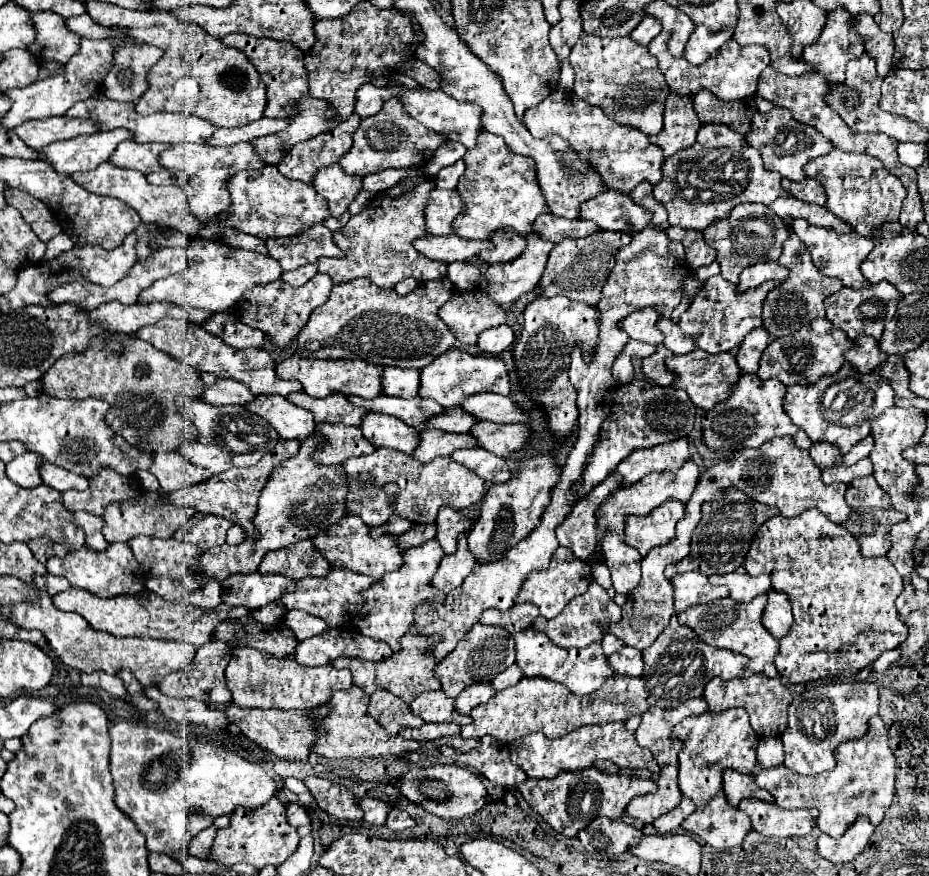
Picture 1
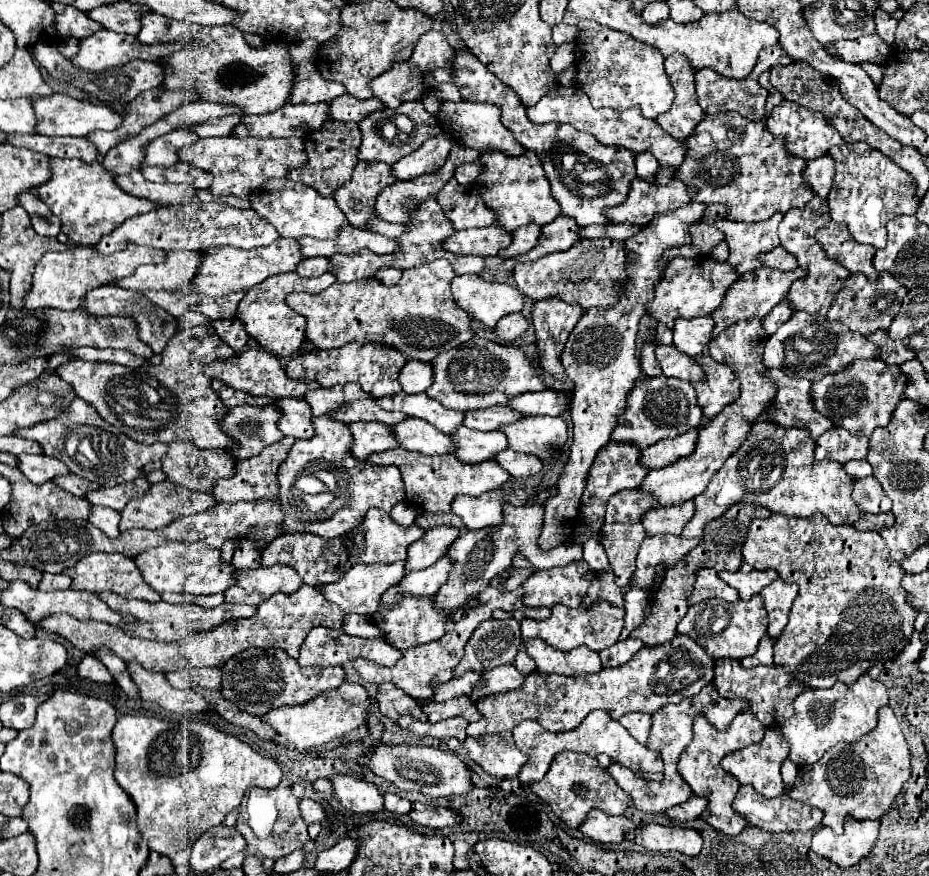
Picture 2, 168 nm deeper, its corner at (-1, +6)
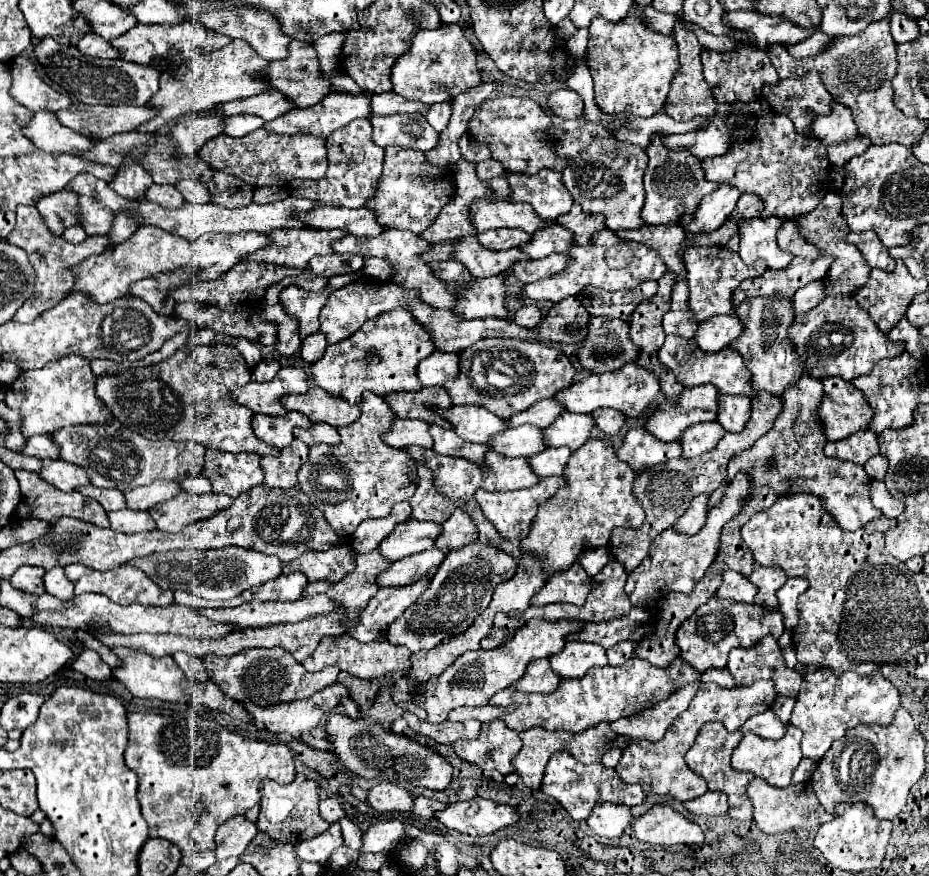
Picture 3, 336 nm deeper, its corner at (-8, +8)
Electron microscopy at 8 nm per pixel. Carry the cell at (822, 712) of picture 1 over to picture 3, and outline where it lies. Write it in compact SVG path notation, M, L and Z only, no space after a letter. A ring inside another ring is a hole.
M816 670L810 674L804 674L802 690L796 698L796 706L792 710L790 722L802 730L802 754L812 760L820 760L830 744L838 738L842 738L848 730L862 724L870 712L874 702L874 724L888 726L894 720L894 712L900 706L900 692L898 688L888 682L880 672L872 672L868 676L858 674L842 674L840 678L834 678L828 670Z

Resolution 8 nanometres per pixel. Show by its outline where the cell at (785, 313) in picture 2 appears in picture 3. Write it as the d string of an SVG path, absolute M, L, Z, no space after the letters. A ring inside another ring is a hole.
M810 282L792 296L794 314L806 314L824 300L824 282Z

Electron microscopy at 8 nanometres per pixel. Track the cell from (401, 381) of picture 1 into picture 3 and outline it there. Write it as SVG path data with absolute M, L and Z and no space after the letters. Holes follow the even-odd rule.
M434 350L434 354L418 364L418 380L422 386L444 386L458 374L458 354Z

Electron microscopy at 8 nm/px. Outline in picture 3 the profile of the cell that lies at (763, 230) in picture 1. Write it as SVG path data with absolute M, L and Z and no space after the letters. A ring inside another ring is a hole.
M770 216L766 220L762 218L750 218L742 220L738 226L740 234L740 258L750 264L756 260L764 260L770 268L782 270L790 264L792 256L782 252L776 244L776 234L782 226L782 218Z

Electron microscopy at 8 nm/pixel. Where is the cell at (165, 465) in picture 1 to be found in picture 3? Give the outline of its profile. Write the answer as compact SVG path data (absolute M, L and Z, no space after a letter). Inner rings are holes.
M208 448L204 454L202 476L210 480L214 492L236 498L238 494L260 486L264 472L260 468L260 456L254 452L232 454Z

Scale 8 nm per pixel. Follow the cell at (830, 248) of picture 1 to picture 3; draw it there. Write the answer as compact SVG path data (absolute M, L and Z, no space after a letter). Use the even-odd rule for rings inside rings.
M850 232L846 236L846 242L854 244L872 268L880 268L884 272L894 270L894 260L888 256L888 248L878 240L878 236L874 232L864 232L864 234Z

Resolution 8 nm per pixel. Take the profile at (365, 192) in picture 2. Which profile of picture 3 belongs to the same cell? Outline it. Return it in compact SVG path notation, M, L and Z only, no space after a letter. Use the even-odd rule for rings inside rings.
M394 146L386 148L382 178L378 180L374 198L366 202L366 208L378 210L378 222L382 222L382 226L386 228L410 230L414 234L420 234L434 222L440 208L454 196L454 186L454 174L450 170L440 170L428 164L424 152Z

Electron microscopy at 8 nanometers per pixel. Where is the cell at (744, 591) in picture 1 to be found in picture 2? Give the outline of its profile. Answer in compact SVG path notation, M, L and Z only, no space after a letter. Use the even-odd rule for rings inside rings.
M743 564L737 572L719 572L719 578L725 580L729 586L733 586L743 600L749 600L753 594L759 594L765 586L769 586L773 580L779 578L775 570L755 570L747 564Z

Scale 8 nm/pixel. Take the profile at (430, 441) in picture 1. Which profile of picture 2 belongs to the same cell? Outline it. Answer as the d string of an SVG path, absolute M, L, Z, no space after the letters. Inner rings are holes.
M459 428L459 436L453 436L459 444L459 460L467 464L479 464L483 460L493 460L499 452L507 450L507 436L503 432L479 432L471 428Z

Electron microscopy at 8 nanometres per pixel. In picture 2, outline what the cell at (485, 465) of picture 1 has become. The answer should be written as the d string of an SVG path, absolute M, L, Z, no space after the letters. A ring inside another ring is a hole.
M515 450L501 452L499 456L495 456L495 460L501 464L501 468L511 472L511 476L515 476L515 478L535 476L543 468L543 462L537 456L533 456L533 454L519 454Z

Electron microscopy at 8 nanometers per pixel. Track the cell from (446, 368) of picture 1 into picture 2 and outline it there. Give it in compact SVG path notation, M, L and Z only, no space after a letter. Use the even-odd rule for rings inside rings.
M471 338L459 348L439 354L433 360L435 382L427 394L453 410L483 410L491 406L507 406L515 396L525 392L541 392L547 386L541 382L533 360L517 346L487 338Z

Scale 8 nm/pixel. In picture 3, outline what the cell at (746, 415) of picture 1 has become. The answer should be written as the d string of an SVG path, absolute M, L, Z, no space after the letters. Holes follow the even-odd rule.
M822 378L824 396L818 408L818 422L828 442L842 440L864 430L872 412L864 396L842 378Z

